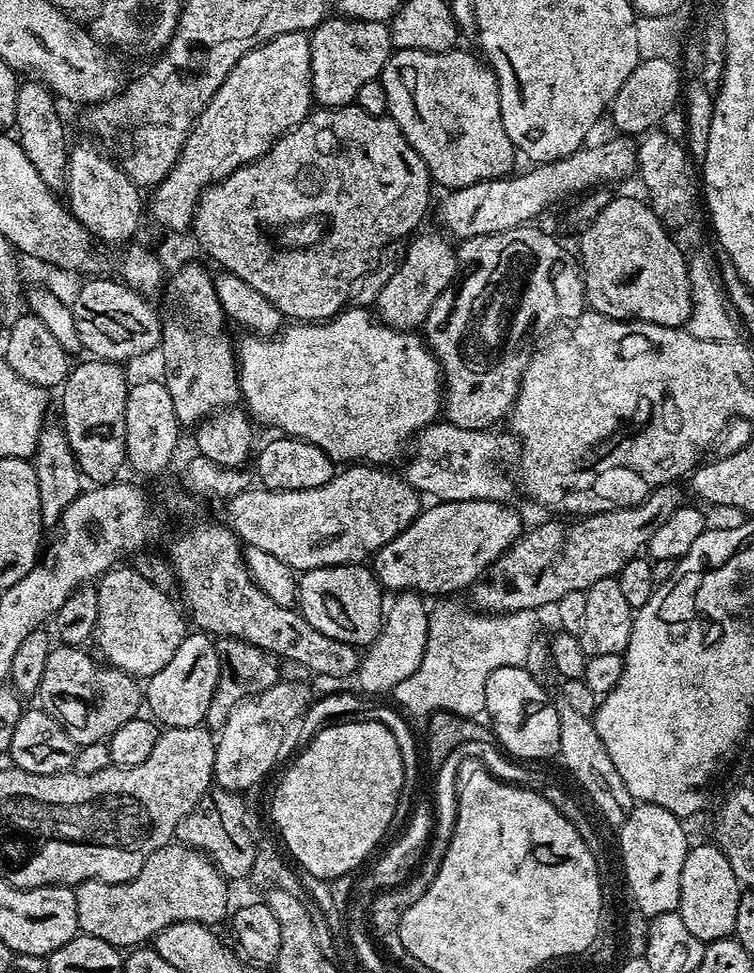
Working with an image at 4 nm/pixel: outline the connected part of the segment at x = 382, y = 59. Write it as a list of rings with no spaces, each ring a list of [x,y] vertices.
[[[325,18],[310,32],[310,70],[312,95],[317,105],[346,108],[355,101],[363,84],[383,73],[392,55],[392,33],[387,23],[378,20]]]

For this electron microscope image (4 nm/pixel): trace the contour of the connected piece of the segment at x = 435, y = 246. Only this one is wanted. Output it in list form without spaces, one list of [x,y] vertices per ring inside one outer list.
[[[439,235],[413,239],[413,244],[407,245],[393,278],[378,295],[375,311],[379,319],[391,328],[397,328],[400,332],[419,329],[430,314],[434,302],[438,302],[442,290],[452,285],[452,279],[456,276],[456,248],[447,235]]]

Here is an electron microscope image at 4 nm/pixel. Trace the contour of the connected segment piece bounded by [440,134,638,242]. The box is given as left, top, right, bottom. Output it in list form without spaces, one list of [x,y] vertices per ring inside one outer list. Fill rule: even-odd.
[[[624,134],[613,137],[613,140],[604,140],[601,144],[589,143],[561,160],[529,167],[525,176],[512,174],[507,178],[483,180],[451,191],[440,204],[440,220],[445,228],[443,231],[460,242],[472,236],[505,232],[535,221],[532,219],[542,215],[555,200],[564,200],[567,196],[576,198],[589,190],[615,185],[615,180],[626,179],[631,172],[633,175],[637,171],[638,144],[635,139]]]

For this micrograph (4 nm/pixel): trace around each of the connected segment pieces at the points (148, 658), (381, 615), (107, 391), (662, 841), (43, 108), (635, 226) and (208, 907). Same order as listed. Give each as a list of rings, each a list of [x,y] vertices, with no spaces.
[[[117,566],[99,577],[96,593],[98,622],[94,644],[100,647],[99,655],[111,667],[120,668],[133,678],[158,674],[174,658],[174,650],[178,650],[186,635],[185,617],[174,600],[172,605],[168,592],[142,578],[131,566]]]
[[[363,563],[339,564],[333,568],[315,568],[299,577],[300,599],[298,611],[300,615],[314,626],[314,630],[322,630],[326,638],[338,638],[338,642],[346,642],[357,646],[367,646],[376,639],[386,623],[386,592],[371,567]]]
[[[88,358],[85,364],[80,364],[71,369],[67,380],[62,385],[64,392],[64,421],[62,427],[66,438],[70,442],[70,450],[74,450],[76,465],[80,467],[81,477],[93,485],[113,483],[120,472],[120,467],[125,467],[126,453],[124,451],[124,435],[126,434],[126,422],[124,411],[126,410],[126,398],[130,380],[124,377],[124,372],[119,363],[110,360],[97,360]]]
[[[637,803],[628,820],[618,828],[620,834],[620,860],[624,863],[624,876],[632,891],[635,911],[645,918],[675,912],[680,906],[682,862],[690,847],[684,833],[681,817],[670,810],[653,804]]]
[[[28,78],[16,90],[16,122],[15,131],[22,150],[26,150],[26,158],[34,162],[34,170],[38,170],[38,178],[46,182],[53,190],[60,190],[68,182],[68,153],[70,144],[64,141],[64,124],[60,121],[60,112],[56,109],[57,97],[39,80]]]
[[[617,195],[579,233],[578,260],[582,265],[587,307],[615,320],[645,320],[684,328],[692,310],[688,263],[669,229],[640,200]]]
[[[173,842],[154,850],[132,880],[121,884],[87,880],[75,885],[76,926],[83,935],[102,938],[102,942],[110,942],[110,946],[121,950],[131,950],[147,945],[172,924],[214,926],[229,915],[228,887],[229,881],[209,856],[188,844]]]

